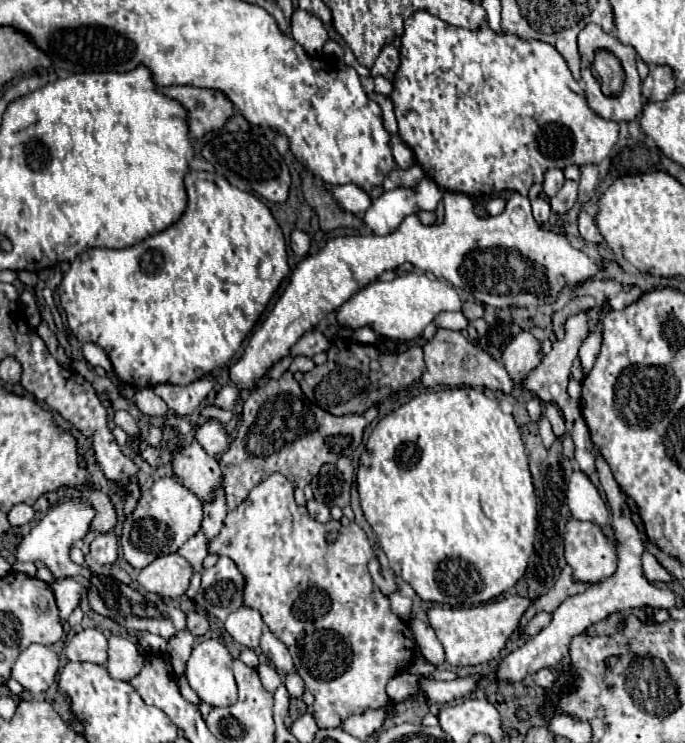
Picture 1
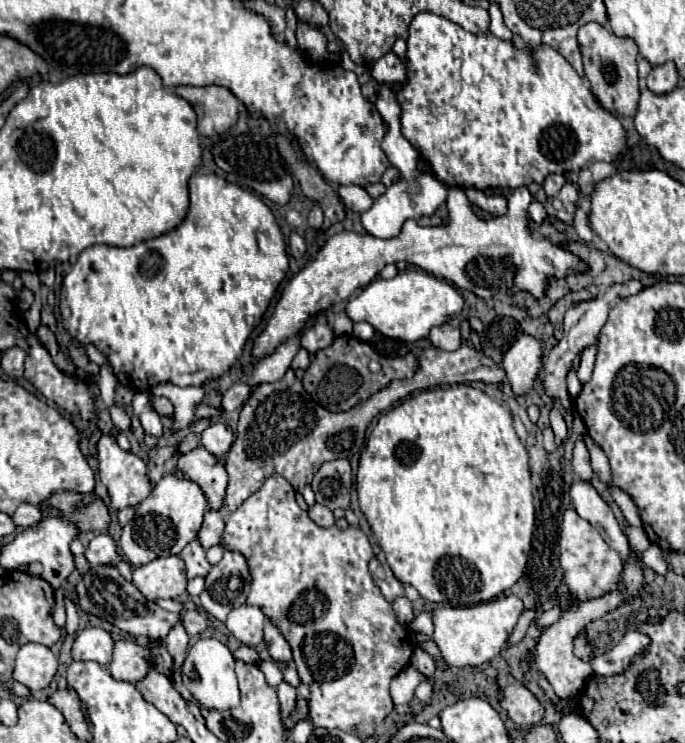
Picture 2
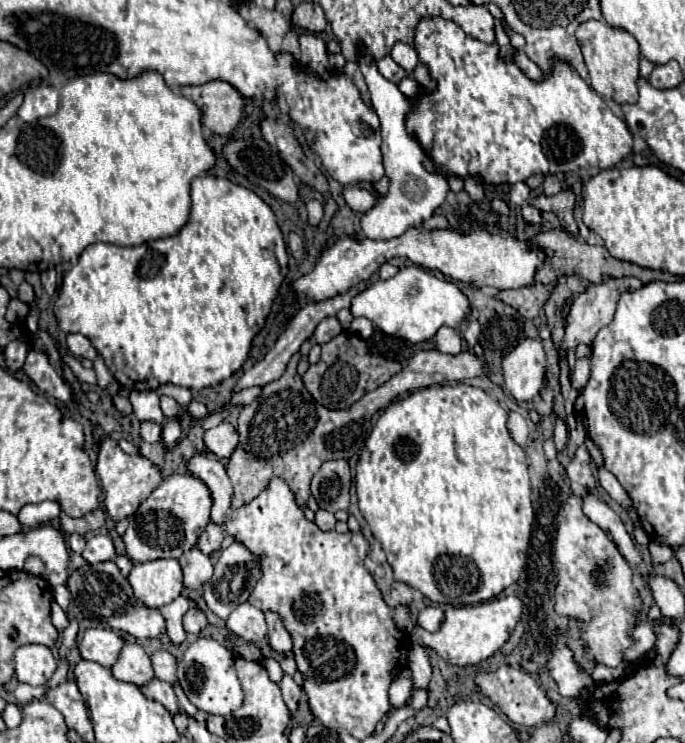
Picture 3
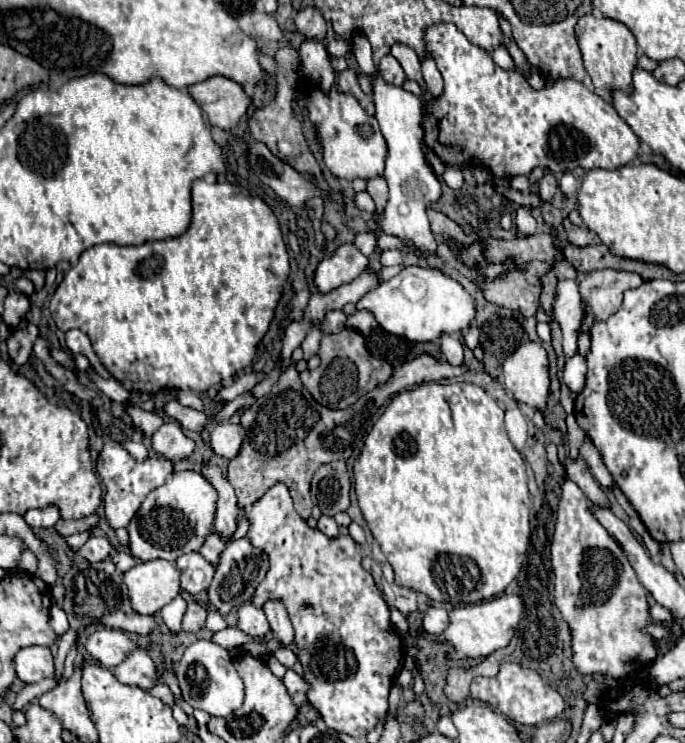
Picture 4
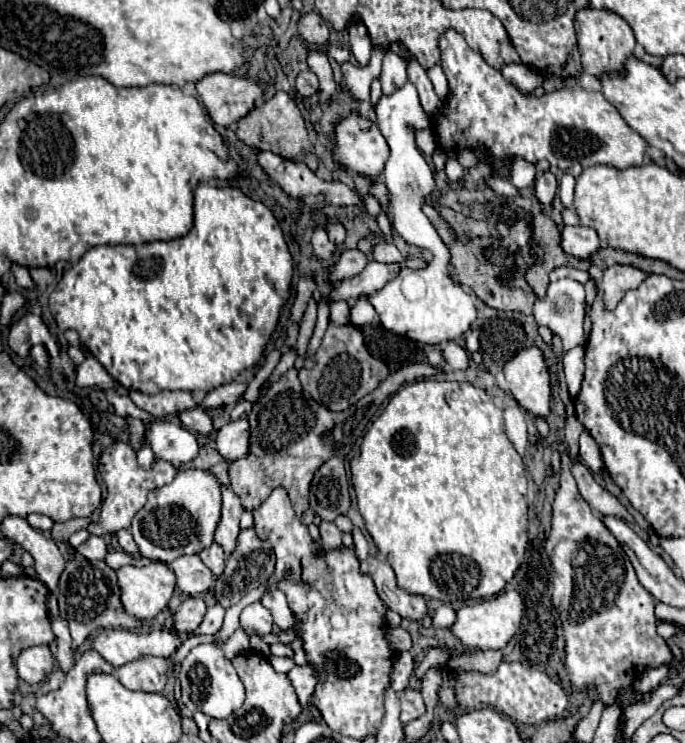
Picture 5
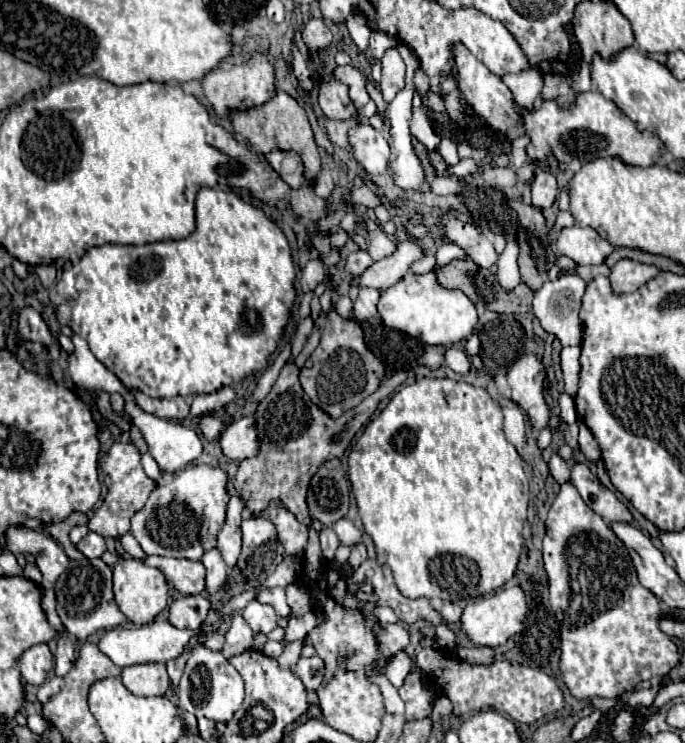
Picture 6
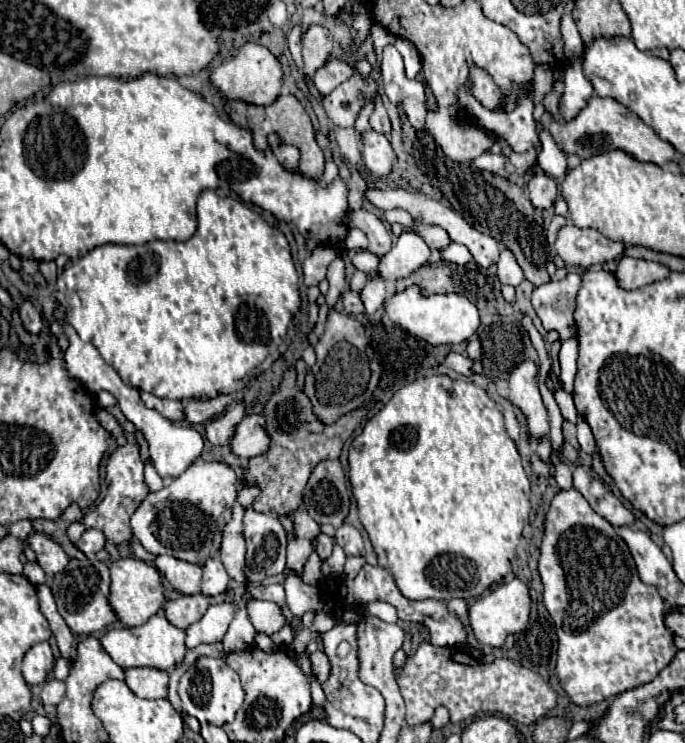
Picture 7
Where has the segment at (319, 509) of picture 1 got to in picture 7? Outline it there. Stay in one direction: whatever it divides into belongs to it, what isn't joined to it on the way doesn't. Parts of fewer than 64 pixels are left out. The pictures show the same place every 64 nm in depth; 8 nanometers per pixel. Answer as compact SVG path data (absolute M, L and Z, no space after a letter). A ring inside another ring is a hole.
M320 534L320 536L318 536L318 554L320 554L322 560L330 558L332 548L334 548L334 538L328 536L328 534Z

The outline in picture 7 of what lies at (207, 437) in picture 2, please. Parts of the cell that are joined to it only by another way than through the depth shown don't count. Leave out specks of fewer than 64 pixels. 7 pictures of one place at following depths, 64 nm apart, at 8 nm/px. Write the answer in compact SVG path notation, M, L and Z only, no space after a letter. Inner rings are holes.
M250 414L236 424L228 446L238 458L252 458L262 454L268 448L268 442L266 430L262 430L262 416Z

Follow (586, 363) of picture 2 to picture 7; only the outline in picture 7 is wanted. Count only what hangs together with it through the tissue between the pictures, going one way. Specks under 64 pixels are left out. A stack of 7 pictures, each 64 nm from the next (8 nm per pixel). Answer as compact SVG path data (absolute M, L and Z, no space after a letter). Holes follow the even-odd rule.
M566 340L562 342L562 350L560 350L560 378L562 378L562 388L564 392L574 392L574 378L578 372L576 366L578 360L578 342L576 340Z

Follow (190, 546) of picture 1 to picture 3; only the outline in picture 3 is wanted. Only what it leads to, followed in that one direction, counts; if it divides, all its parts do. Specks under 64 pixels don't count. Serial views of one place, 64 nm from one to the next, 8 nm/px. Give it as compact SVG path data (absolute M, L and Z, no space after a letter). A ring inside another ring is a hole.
M198 546L192 550L186 550L180 556L180 566L184 572L184 586L188 590L200 588L212 576L212 562L206 554L202 554L202 550Z

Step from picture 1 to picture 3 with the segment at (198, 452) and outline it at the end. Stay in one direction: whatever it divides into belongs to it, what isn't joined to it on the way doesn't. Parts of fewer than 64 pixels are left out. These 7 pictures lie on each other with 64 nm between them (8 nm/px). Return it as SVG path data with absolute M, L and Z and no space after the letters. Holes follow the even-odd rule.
M202 452L202 454L194 454L186 462L186 468L190 474L200 478L208 486L212 494L212 520L224 524L226 512L230 508L230 490L232 490L224 464L216 456Z

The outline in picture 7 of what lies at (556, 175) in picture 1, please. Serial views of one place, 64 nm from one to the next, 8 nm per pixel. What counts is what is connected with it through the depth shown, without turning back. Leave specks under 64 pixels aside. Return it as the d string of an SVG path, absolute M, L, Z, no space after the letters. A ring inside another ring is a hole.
M542 170L534 172L532 180L528 182L528 190L530 190L530 200L536 208L550 208L558 194L556 180Z

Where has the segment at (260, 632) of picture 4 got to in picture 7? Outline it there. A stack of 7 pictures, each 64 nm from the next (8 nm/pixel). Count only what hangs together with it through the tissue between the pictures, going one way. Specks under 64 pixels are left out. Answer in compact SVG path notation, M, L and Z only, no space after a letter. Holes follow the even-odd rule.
M252 600L246 606L246 610L248 610L248 618L252 626L256 628L256 632L264 632L270 636L284 626L284 614L282 610L278 610L278 606L274 606L274 602Z

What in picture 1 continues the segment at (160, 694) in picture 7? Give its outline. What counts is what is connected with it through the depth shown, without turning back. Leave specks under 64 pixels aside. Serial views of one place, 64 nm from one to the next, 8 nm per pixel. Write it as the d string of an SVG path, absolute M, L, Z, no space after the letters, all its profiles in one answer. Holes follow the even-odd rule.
M110 636L108 638L108 662L106 670L114 680L130 680L138 674L142 668L144 656L136 642L122 638L122 636Z

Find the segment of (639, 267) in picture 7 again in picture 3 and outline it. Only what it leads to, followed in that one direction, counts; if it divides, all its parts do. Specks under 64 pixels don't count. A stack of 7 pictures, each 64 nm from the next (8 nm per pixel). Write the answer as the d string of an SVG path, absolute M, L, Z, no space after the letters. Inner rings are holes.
M612 278L604 284L594 284L590 288L586 288L584 294L576 296L572 300L572 306L566 312L566 318L564 318L566 320L566 334L564 334L564 340L562 340L562 350L568 354L570 348L576 350L578 344L588 344L590 346L594 342L598 330L602 326L606 326L610 322L610 318L614 316L614 306L618 304L620 294L634 292L638 288L642 288L642 282L638 278L618 278L618 280Z

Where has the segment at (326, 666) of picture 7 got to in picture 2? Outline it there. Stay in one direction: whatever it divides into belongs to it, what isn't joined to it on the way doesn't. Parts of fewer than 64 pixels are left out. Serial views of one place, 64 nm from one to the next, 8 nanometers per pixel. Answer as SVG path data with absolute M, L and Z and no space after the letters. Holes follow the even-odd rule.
M282 682L276 690L278 690L278 702L280 702L280 716L286 718L290 714L290 710L294 708L296 690L292 686L288 686L286 682Z

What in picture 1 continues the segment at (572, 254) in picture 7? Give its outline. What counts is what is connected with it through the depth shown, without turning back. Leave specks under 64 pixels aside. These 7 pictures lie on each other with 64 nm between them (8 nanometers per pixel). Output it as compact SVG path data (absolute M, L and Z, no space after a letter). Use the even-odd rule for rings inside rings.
M566 180L562 190L556 196L556 202L550 202L552 212L566 214L576 204L576 192L578 192L578 184L574 180Z

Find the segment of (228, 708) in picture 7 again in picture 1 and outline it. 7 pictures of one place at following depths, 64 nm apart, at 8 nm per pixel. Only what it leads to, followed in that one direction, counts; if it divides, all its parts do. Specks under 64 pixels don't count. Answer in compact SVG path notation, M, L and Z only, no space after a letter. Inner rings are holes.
M202 640L194 646L186 678L202 702L212 706L230 706L236 698L236 682L232 676L232 656L218 640Z

